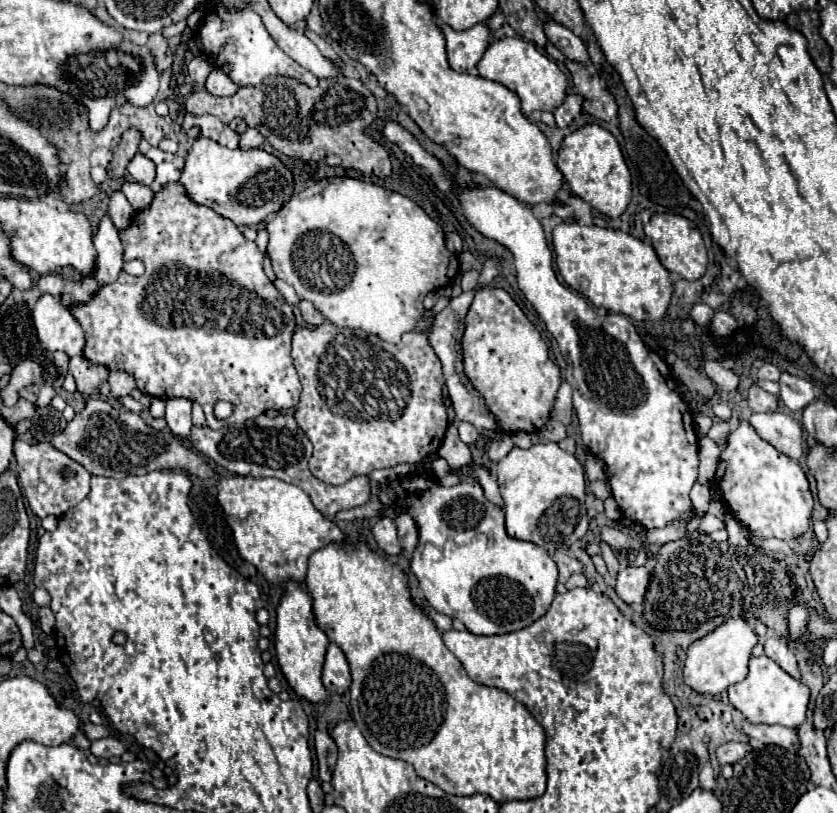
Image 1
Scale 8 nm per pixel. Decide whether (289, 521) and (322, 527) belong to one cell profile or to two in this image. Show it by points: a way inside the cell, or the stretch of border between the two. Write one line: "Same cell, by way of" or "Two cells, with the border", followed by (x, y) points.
Same cell, by way of (303, 518)

